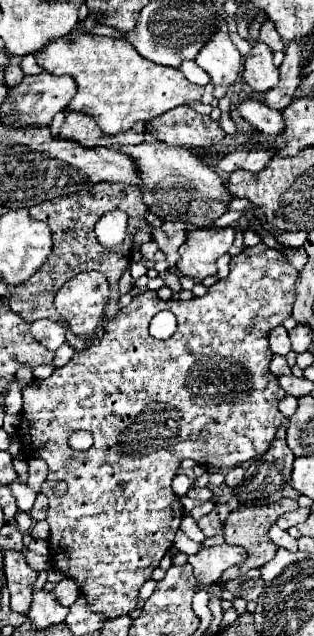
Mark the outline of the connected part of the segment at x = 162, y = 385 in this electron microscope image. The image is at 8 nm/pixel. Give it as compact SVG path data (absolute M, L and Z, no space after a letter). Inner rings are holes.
M260 243L256 247L246 247L240 255L232 257L230 275L226 279L218 281L216 285L212 285L208 289L208 293L204 297L200 297L200 299L194 297L190 301L174 301L174 299L162 301L154 291L146 289L140 295L136 295L132 299L132 303L128 307L124 307L116 317L104 317L104 307L108 303L110 287L108 287L106 277L102 273L78 273L78 275L74 275L70 281L66 281L58 289L58 293L54 297L56 311L58 311L60 317L64 317L64 321L68 323L68 329L72 333L76 333L78 339L86 341L86 347L84 349L76 349L74 357L70 359L70 363L66 363L64 367L56 369L48 379L42 379L42 381L32 383L32 385L22 389L24 405L22 405L22 411L20 411L20 417L22 417L20 421L22 423L18 425L18 437L20 437L20 443L22 443L24 459L40 457L50 467L48 479L42 485L42 493L50 501L48 515L46 515L46 521L50 525L50 537L48 537L48 543L50 543L50 565L52 565L52 569L60 571L66 579L76 581L76 585L80 589L80 595L86 599L88 609L92 613L102 613L106 617L120 617L120 615L126 615L128 611L136 609L136 605L138 605L138 591L140 591L142 583L152 577L152 571L158 567L160 559L174 545L174 533L180 529L180 521L184 517L184 509L182 509L180 499L174 495L170 485L172 485L172 479L176 477L176 471L178 471L182 459L194 459L196 463L202 463L204 467L220 467L220 469L224 469L224 467L236 467L238 463L244 463L244 461L250 461L254 457L260 457L270 447L270 441L274 439L276 429L284 421L284 415L278 411L278 401L286 393L278 387L276 377L270 375L270 371L268 371L268 363L272 359L272 351L268 349L268 333L274 327L282 325L286 317L290 317L294 299L296 299L296 279L298 279L298 271L290 265L290 261L278 249L272 249L272 247L264 245L264 243ZM162 309L172 311L176 315L176 319L178 319L176 333L170 339L166 339L166 341L158 341L158 339L150 337L150 333L148 333L150 319L156 313L160 313ZM98 327L102 327L106 331L102 339L94 337L94 329L98 329ZM74 431L88 431L88 433L92 433L94 445L88 451L74 451L72 447L68 447L66 439ZM56 479L64 479L68 483L68 491L66 491L64 497L54 497L52 495L52 485L54 485Z

